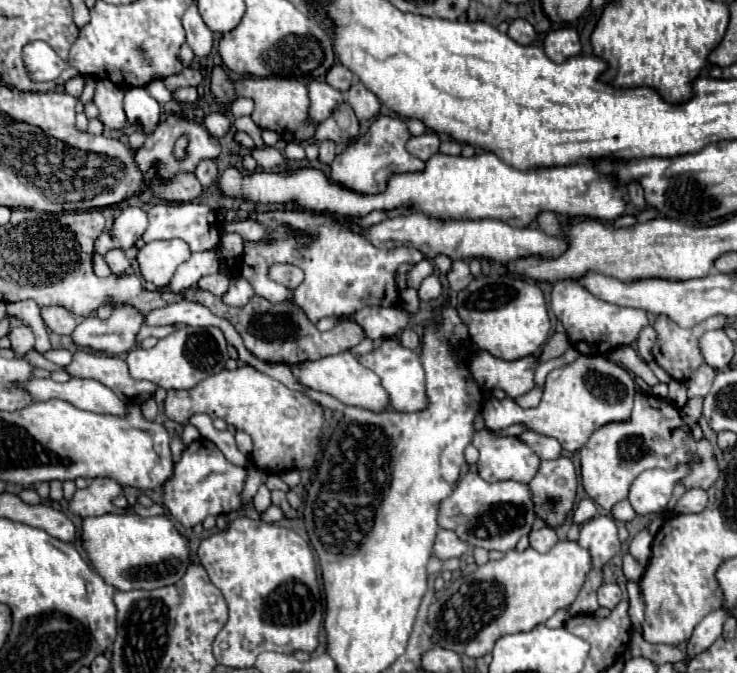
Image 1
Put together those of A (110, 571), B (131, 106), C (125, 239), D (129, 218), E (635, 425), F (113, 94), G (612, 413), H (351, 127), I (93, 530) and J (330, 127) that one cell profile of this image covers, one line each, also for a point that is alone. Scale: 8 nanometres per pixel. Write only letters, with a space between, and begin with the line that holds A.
A I
B
C D
E
F
G
H J

